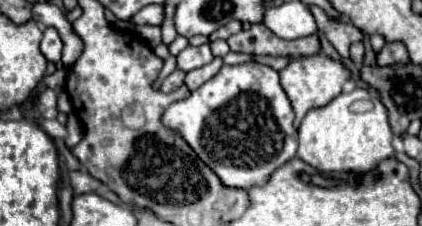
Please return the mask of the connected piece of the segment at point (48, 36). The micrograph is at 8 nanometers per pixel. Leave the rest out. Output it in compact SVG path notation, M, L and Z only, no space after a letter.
M49 26L43 32L43 40L41 40L41 52L49 62L59 62L61 60L61 50L63 50L63 40L59 36L59 32Z

